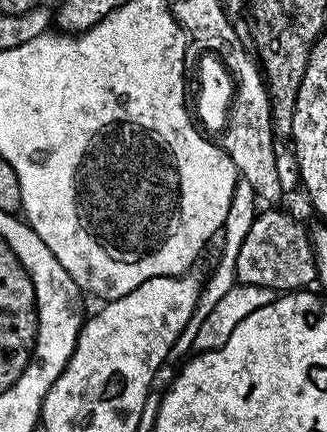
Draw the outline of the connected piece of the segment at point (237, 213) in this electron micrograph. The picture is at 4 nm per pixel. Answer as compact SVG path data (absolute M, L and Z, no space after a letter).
M239 178L237 187L234 188L232 204L228 209L228 216L222 228L224 243L222 245L220 261L215 267L210 280L207 283L205 281L201 286L191 319L188 319L184 331L176 337L176 343L172 345L171 350L168 351L168 355L165 356L165 366L167 368L179 366L191 354L191 351L194 349L195 339L199 335L200 327L204 325L204 321L208 319L208 315L212 311L218 309L225 302L223 300L231 291L232 287L235 288L237 284L237 277L235 275L236 258L240 253L240 246L245 236L248 235L249 228L252 227L252 223L257 217L258 206L256 207L256 203L258 204L258 196L252 191L251 184L247 180Z

